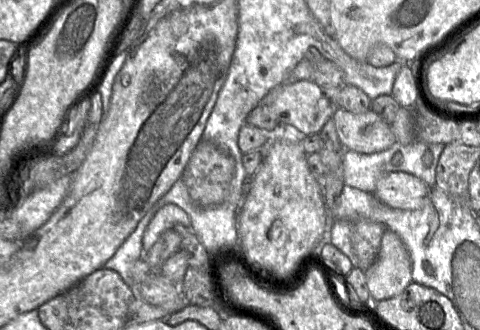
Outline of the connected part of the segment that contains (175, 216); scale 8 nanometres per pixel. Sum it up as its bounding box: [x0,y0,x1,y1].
[142,204,190,253]

